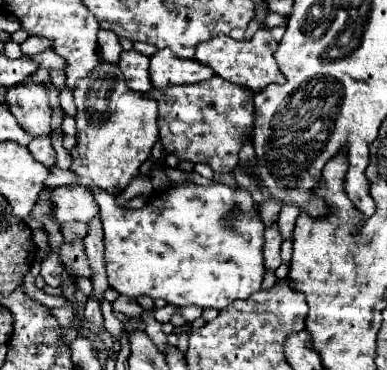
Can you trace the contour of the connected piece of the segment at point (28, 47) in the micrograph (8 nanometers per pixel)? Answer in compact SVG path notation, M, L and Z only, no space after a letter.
M28 36L20 46L22 46L22 52L26 56L32 56L32 54L38 54L38 52L48 50L52 46L52 42L46 40L46 38L40 38L40 36Z

